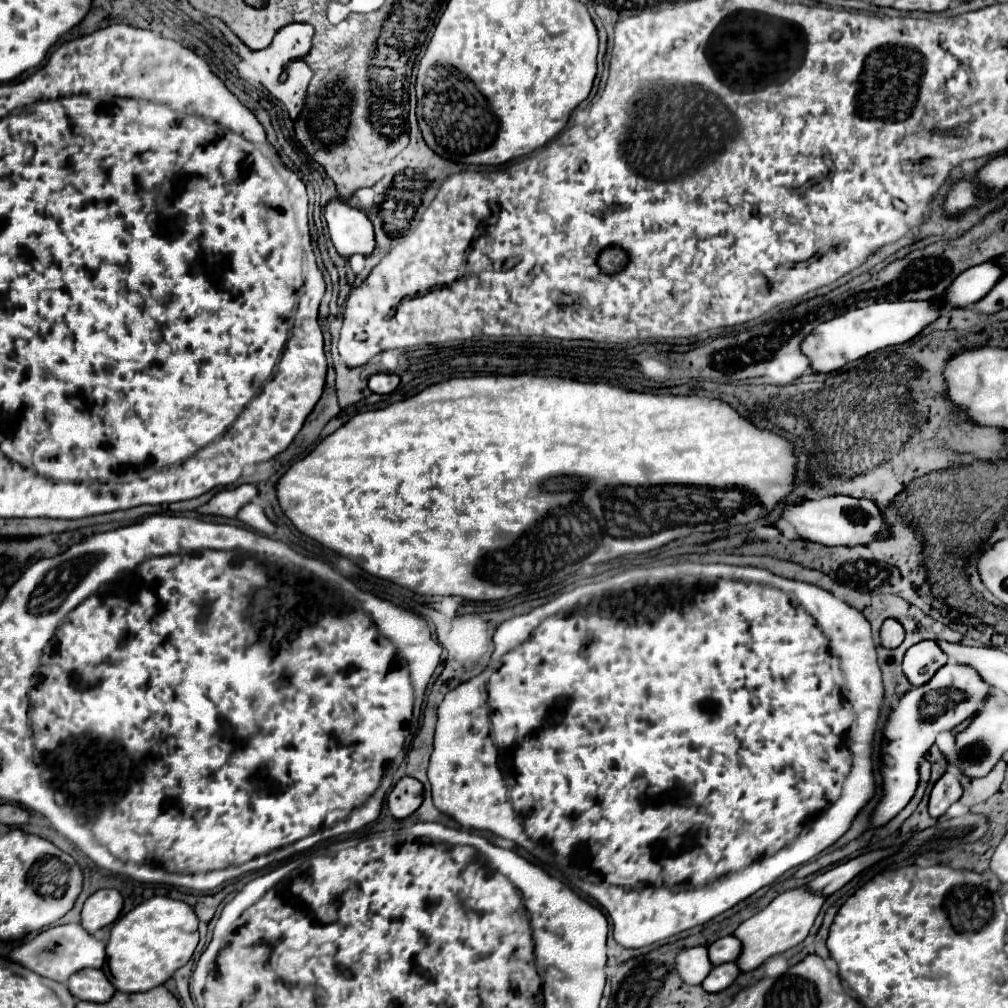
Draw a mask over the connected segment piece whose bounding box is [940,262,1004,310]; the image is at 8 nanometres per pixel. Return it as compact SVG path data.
M984 262L958 274L954 284L950 284L950 288L946 288L946 292L942 292L940 296L946 296L946 304L950 304L948 310L964 308L986 296L1002 276L1004 272L1000 270L1000 266L996 266L994 262Z

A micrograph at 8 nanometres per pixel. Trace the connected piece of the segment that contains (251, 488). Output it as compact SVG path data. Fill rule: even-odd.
M242 484L232 490L218 492L206 506L200 508L200 512L234 518L240 512L240 508L244 508L246 504L256 500L256 496L258 496L258 488L254 484Z

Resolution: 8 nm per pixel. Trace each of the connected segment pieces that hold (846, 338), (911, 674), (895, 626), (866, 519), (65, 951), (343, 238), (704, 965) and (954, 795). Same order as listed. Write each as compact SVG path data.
M932 300L872 304L826 320L808 338L802 340L800 350L810 360L810 368L814 372L828 374L840 370L844 364L854 362L874 350L912 340L916 334L920 334L924 326L934 322L938 316L940 316L940 306L934 304Z
M922 640L906 650L902 660L902 672L912 686L922 686L946 662L948 662L946 654L938 648L934 640Z
M884 620L880 628L880 642L884 648L898 648L904 640L904 628L898 620Z
M828 496L818 500L806 500L796 506L786 506L784 520L794 524L798 534L804 540L820 542L824 546L852 546L852 544L870 544L878 538L890 536L890 524L880 514L876 502L868 498L852 498L852 496Z
M74 922L74 924L52 926L52 928L38 932L32 940L22 942L20 946L12 948L8 958L44 978L64 984L74 972L78 972L82 968L102 968L106 962L106 952L104 952L104 944L100 940L96 940L80 924Z
M336 198L326 206L326 222L330 240L342 258L350 258L354 254L370 256L374 252L374 228L364 212Z
M696 946L696 948L688 948L688 950L680 952L676 958L676 970L684 982L702 984L702 980L712 970L712 962L708 958L708 948Z
M946 772L932 788L930 804L928 804L930 816L940 818L960 796L962 796L962 786L960 786L958 778L954 774Z

